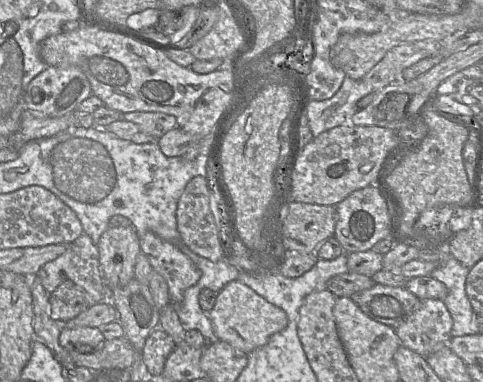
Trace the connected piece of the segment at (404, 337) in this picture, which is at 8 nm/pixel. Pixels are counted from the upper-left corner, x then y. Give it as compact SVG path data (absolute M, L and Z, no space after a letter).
M425 299L421 300L420 308L395 331L403 346L427 359L449 345L452 327L453 319L444 302Z

